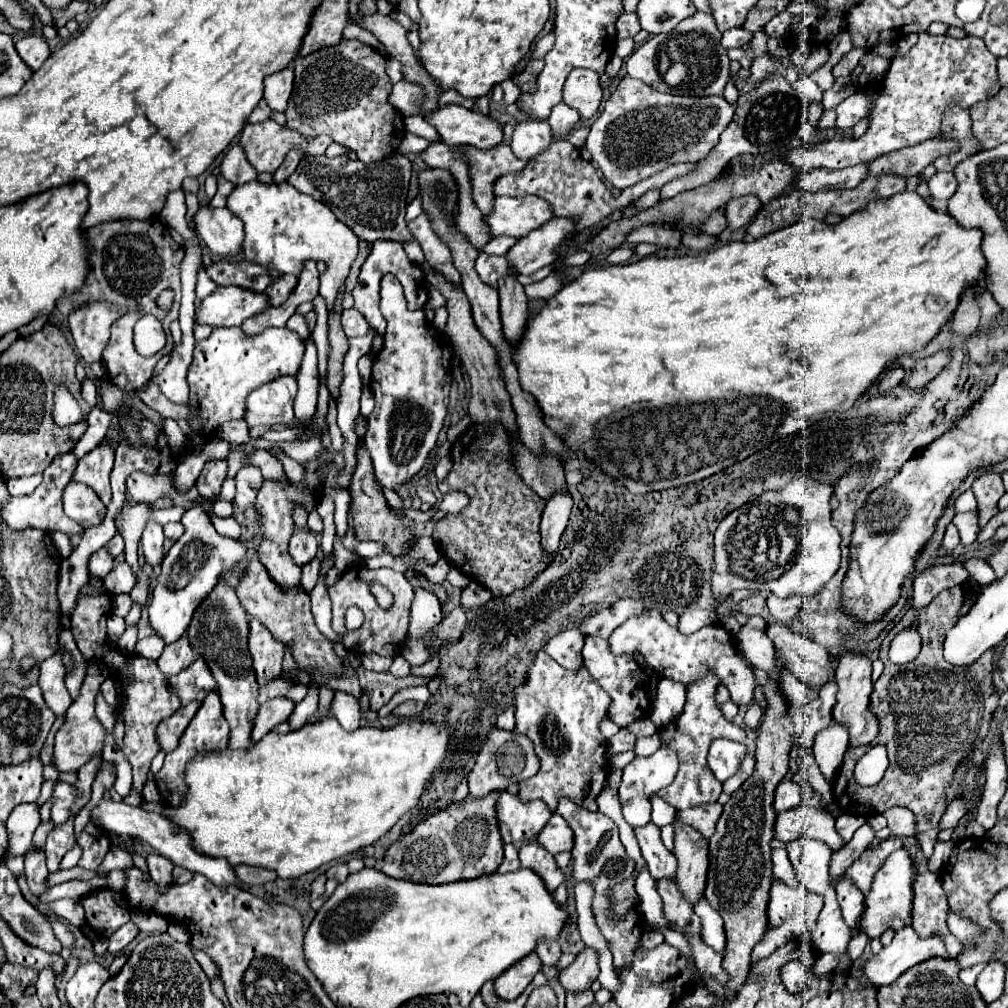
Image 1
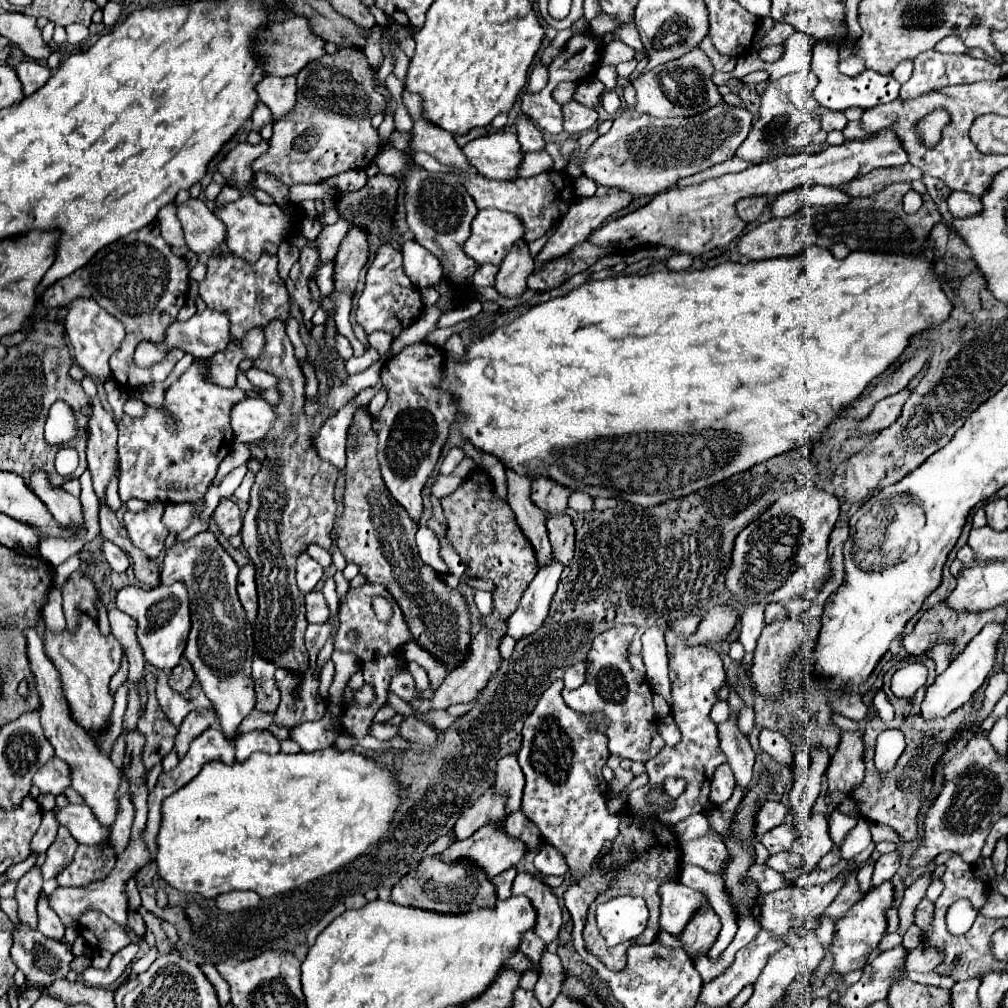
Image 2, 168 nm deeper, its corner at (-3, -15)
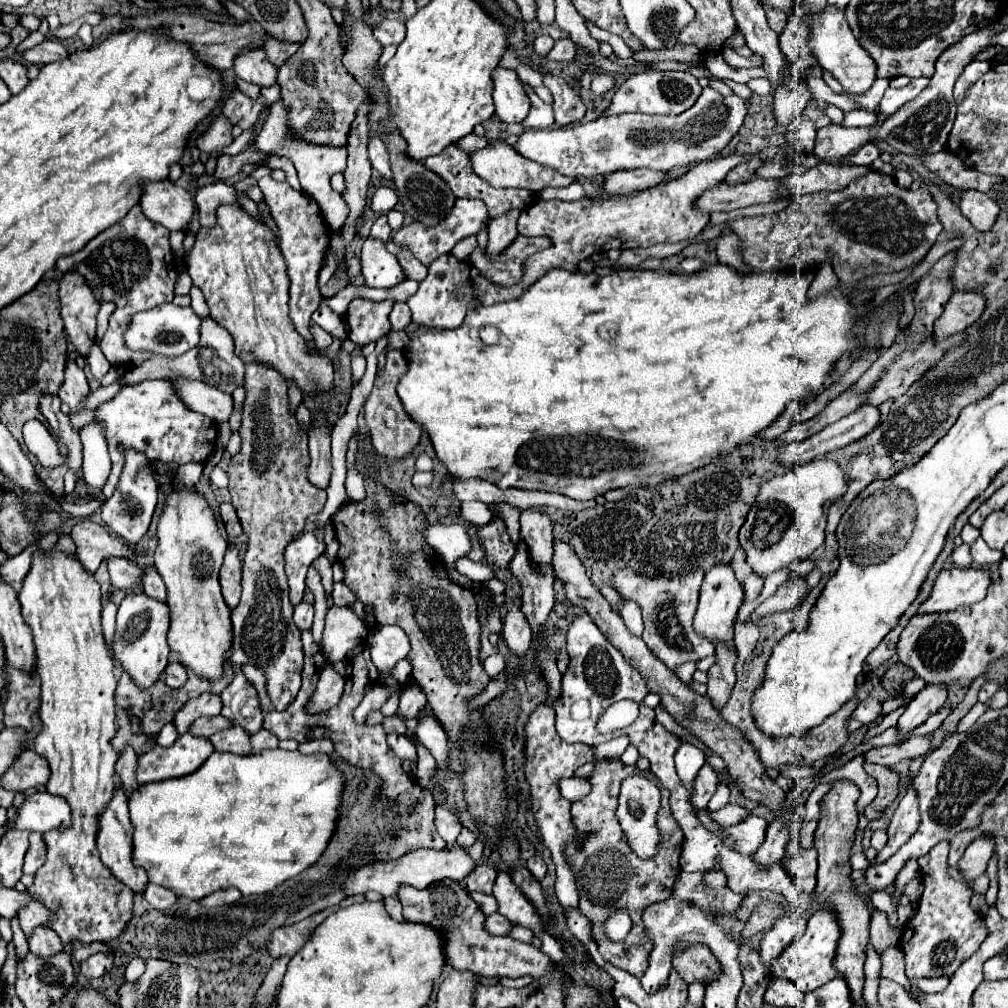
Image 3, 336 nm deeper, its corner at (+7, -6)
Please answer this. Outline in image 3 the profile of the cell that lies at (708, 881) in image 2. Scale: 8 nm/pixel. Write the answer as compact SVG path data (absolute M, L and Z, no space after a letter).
M705 871L703 873L703 881L705 881L705 885L709 885L711 889L715 889L715 891L719 891L719 889L723 889L725 885L727 885L727 875L723 873L723 871Z

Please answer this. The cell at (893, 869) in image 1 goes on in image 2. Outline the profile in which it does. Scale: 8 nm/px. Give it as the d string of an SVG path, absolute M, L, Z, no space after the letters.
M883 882L881 886L873 888L863 900L859 900L841 920L835 922L835 932L833 932L833 942L829 944L829 950L833 954L833 978L841 978L847 972L861 970L867 962L867 956L871 954L873 948L877 948L881 936L887 930L887 918L885 918L885 908L889 908L893 902L893 884Z

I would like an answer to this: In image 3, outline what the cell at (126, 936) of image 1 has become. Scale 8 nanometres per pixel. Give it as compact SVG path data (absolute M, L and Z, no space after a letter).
M95 953L87 961L81 961L81 975L85 975L87 979L103 977L105 973L111 971L113 959L115 959L113 953Z

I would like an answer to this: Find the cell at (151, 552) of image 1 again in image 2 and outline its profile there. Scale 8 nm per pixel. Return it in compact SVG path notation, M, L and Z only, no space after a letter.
M149 502L149 506L145 510L125 512L125 516L123 516L123 526L125 526L133 546L137 546L149 558L157 558L165 544L167 528L161 520L163 512L165 512L165 504Z

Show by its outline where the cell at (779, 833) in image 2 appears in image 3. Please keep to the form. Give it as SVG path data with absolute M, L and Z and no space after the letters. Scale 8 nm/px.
M749 815L745 821L741 821L739 825L727 827L725 831L729 835L733 835L733 839L737 843L735 849L741 855L753 855L765 841L765 829L767 829L767 821L763 817Z

